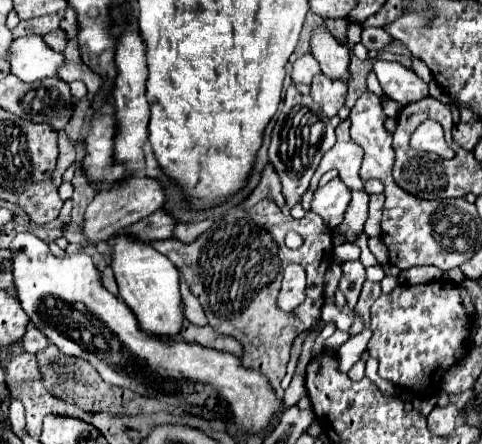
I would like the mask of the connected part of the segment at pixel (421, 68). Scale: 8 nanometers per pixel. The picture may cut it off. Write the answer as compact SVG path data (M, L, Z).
M411 58L411 62L413 62L413 70L415 70L415 74L421 78L421 80L425 80L427 84L433 80L433 74L431 74L431 70L419 60L419 58Z

